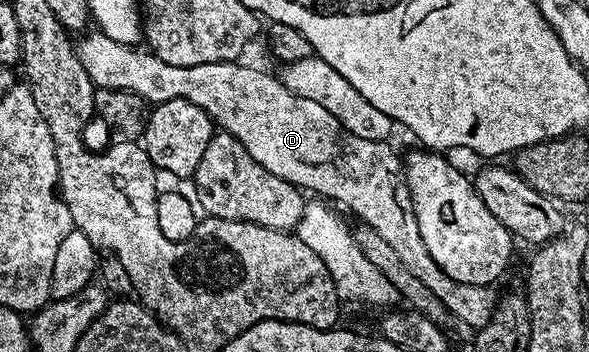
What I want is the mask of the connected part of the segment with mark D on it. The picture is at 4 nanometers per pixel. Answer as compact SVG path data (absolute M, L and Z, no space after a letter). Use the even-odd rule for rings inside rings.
M98 30L88 31L87 34L83 41L78 41L77 51L81 66L96 88L116 88L132 92L152 105L181 98L193 102L193 106L201 106L201 110L205 110L205 114L209 114L222 131L233 134L233 138L237 138L237 142L241 142L241 146L245 146L245 150L249 150L249 154L253 154L253 158L261 162L261 166L265 166L269 174L277 174L277 178L300 190L308 193L311 191L316 197L326 198L336 205L344 204L358 217L358 221L377 230L377 234L381 234L381 238L389 242L389 247L397 254L397 258L401 258L401 262L409 266L413 278L421 278L421 282L429 286L429 290L443 303L450 315L452 312L461 323L468 324L471 330L482 328L490 320L497 303L497 296L491 293L492 289L481 284L462 284L449 278L449 274L445 274L445 270L441 270L441 266L433 262L433 254L425 250L425 242L421 242L421 230L417 230L415 203L411 200L411 191L407 189L404 161L390 148L387 140L357 138L357 134L343 128L341 122L337 122L337 118L329 114L329 110L325 110L325 106L313 102L313 98L301 98L293 94L283 85L278 75L270 76L259 68L246 68L243 62L169 66L169 62L161 62L161 58L157 58L150 50L138 52L138 47L113 42L113 38Z

